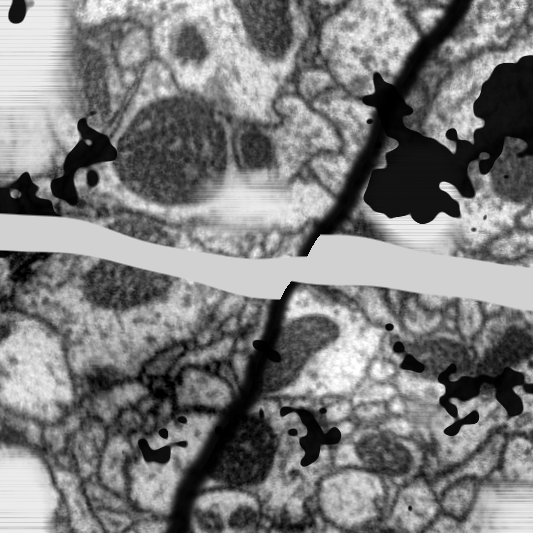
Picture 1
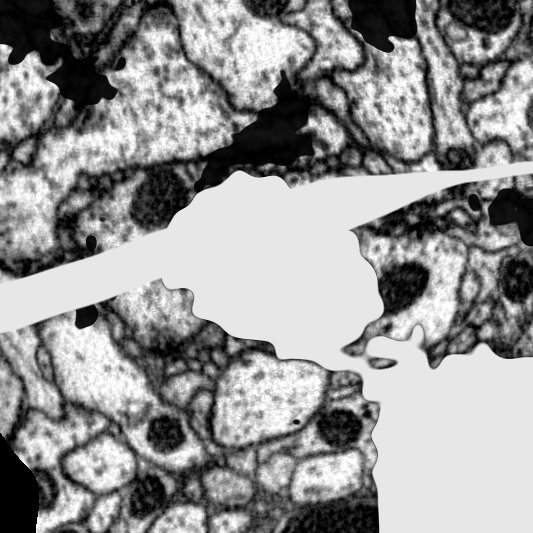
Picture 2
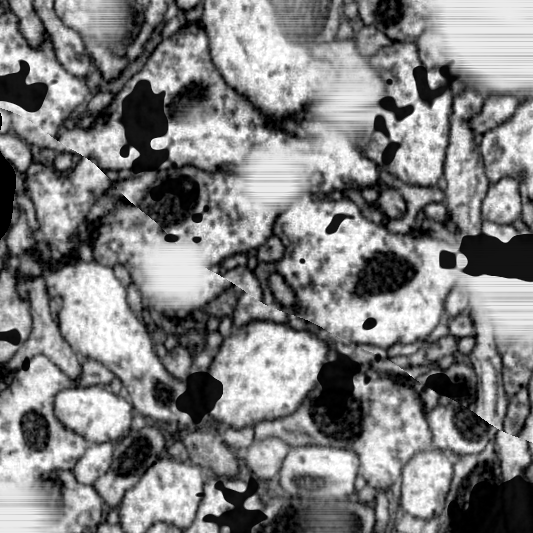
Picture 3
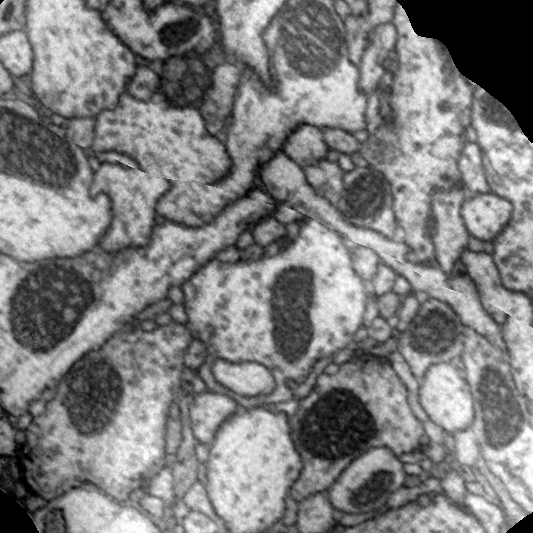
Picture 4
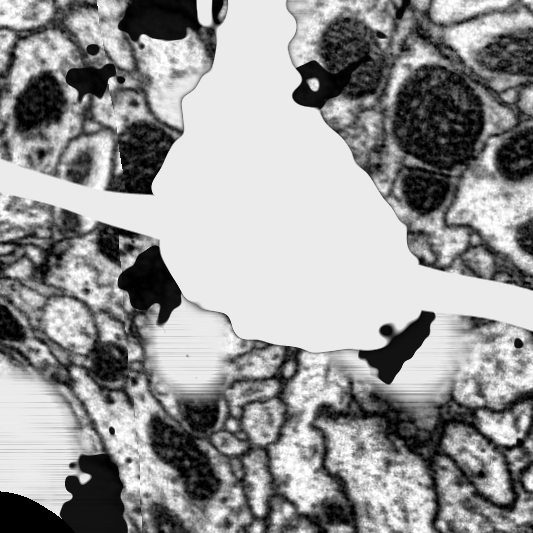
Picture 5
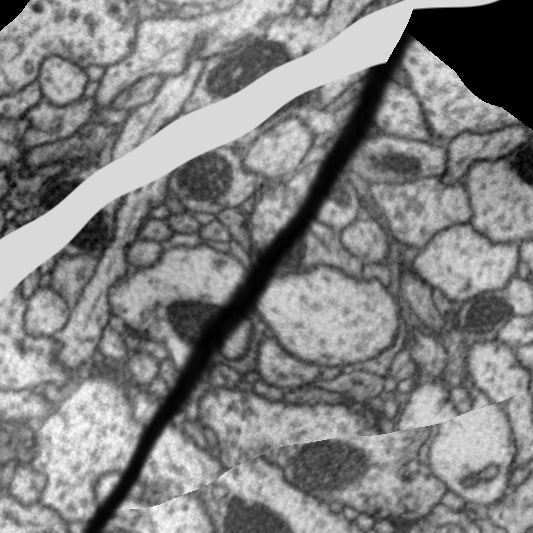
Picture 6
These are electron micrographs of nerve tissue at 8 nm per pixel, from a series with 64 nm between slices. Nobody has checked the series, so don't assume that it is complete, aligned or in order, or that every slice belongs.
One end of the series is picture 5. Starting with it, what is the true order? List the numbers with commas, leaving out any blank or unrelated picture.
5, 1, 4, 6, 3, 2

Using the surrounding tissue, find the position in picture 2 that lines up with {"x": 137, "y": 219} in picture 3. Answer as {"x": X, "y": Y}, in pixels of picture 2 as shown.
{"x": 103, "y": 210}

